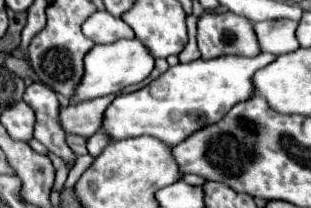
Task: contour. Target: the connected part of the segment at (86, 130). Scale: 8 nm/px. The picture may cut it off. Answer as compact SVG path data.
M108 95L79 103L79 105L67 105L59 113L59 123L65 133L91 137L101 129L101 117L116 95Z

